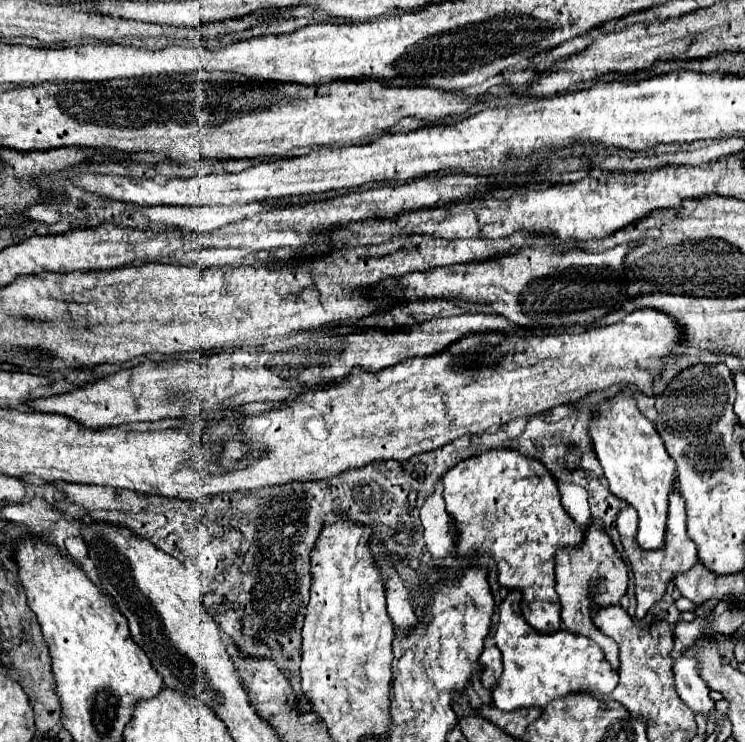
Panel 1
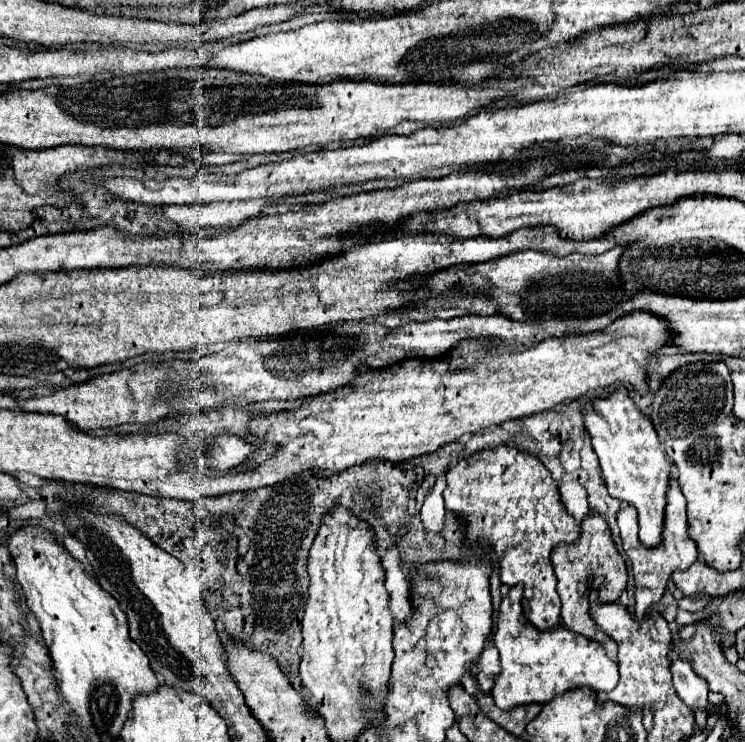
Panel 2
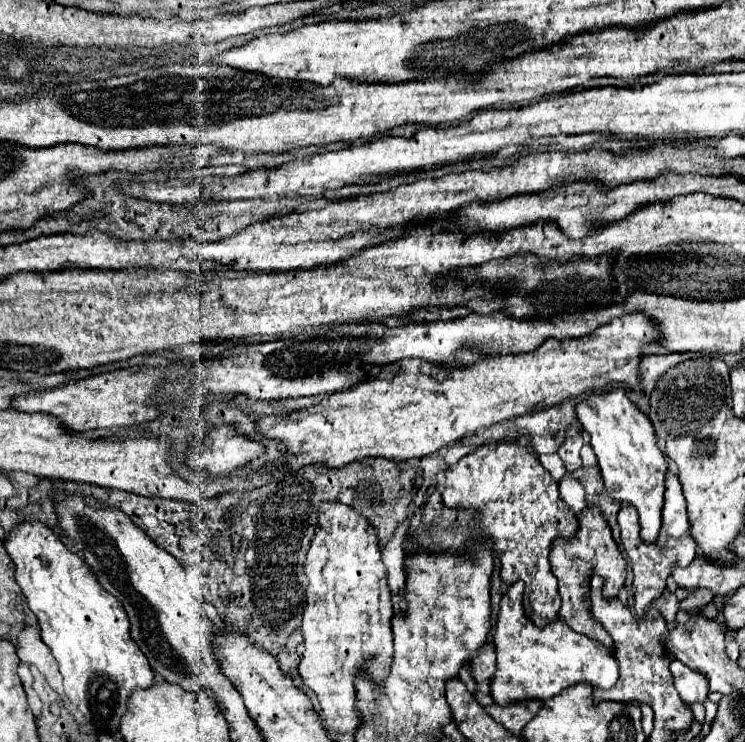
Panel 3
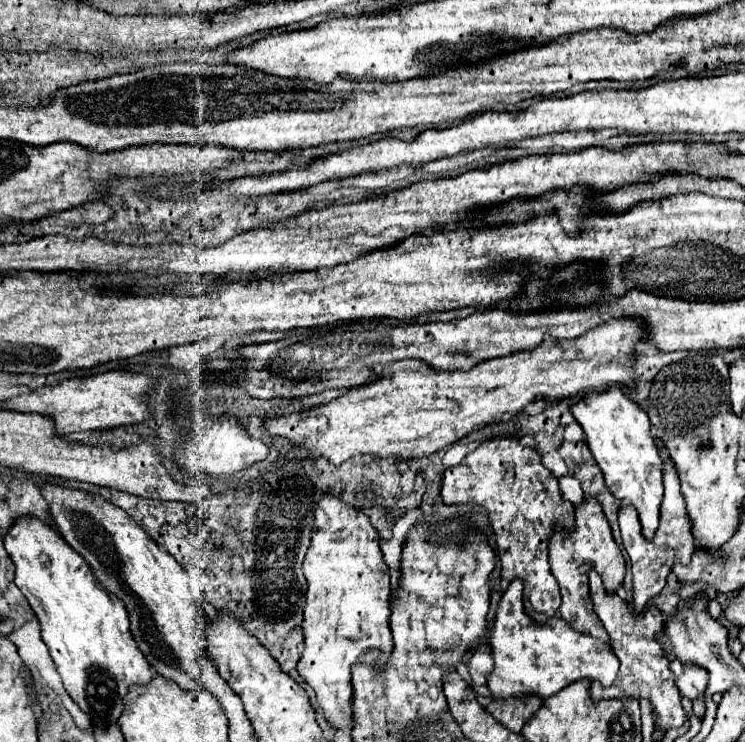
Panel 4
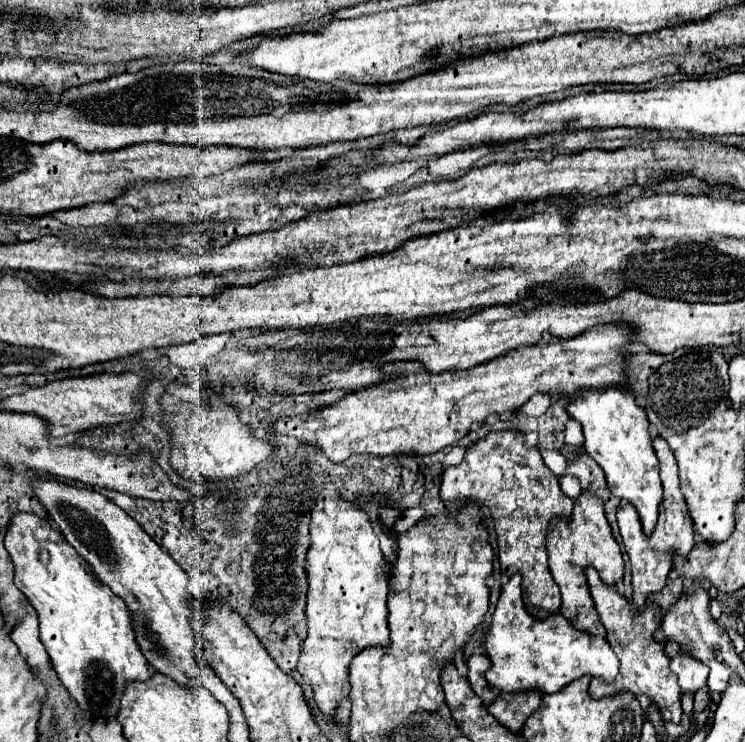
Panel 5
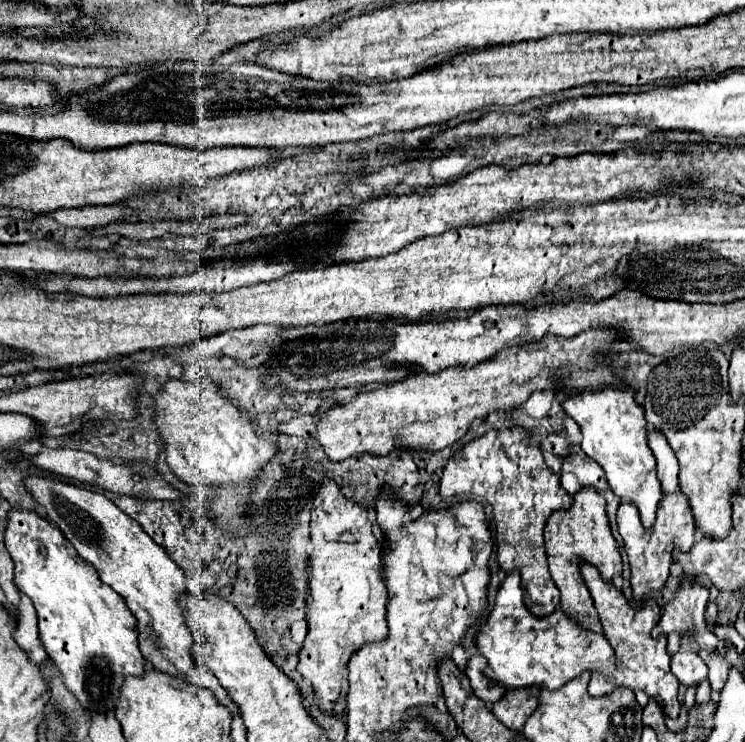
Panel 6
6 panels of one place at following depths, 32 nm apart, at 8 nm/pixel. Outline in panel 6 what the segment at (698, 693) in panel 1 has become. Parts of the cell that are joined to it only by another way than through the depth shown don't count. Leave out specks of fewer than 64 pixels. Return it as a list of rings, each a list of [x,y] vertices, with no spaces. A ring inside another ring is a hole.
[[[684,634],[680,638],[680,650],[672,656],[672,674],[680,680],[680,684],[698,686],[708,676],[708,666],[700,658],[700,646],[696,644],[692,634]]]

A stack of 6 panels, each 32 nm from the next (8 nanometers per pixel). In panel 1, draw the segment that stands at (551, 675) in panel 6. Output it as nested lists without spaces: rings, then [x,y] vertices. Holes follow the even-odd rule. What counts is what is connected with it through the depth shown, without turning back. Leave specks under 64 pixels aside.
[[[510,590],[508,596],[502,600],[500,604],[500,620],[496,626],[496,646],[502,652],[502,676],[496,682],[496,688],[492,690],[492,700],[494,704],[504,710],[516,710],[516,708],[530,708],[530,706],[540,706],[544,708],[546,704],[550,704],[556,698],[562,698],[566,694],[576,694],[576,692],[590,692],[596,698],[610,694],[616,684],[618,684],[618,672],[612,668],[612,664],[604,658],[604,652],[600,650],[600,646],[596,642],[592,642],[586,636],[580,634],[572,634],[568,630],[558,630],[552,634],[540,634],[538,630],[534,630],[522,616],[520,610],[520,590]]]

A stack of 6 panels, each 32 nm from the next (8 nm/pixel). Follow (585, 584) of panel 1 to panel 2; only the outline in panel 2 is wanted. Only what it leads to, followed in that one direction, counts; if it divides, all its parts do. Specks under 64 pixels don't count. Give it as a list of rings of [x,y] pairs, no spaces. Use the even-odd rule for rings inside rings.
[[[588,514],[582,524],[580,524],[580,538],[572,544],[558,544],[552,550],[552,566],[554,566],[554,574],[558,578],[558,594],[561,599],[561,622],[564,622],[572,632],[584,634],[592,640],[602,642],[602,646],[606,648],[608,656],[612,660],[616,660],[616,642],[612,642],[608,636],[604,636],[600,632],[600,628],[596,626],[596,622],[590,618],[590,586],[592,586],[592,578],[594,576],[604,576],[604,584],[600,586],[600,600],[602,602],[616,602],[622,594],[622,590],[626,588],[626,580],[628,580],[628,572],[626,572],[626,562],[620,556],[612,536],[610,536],[610,528],[604,522],[604,518],[596,516],[596,514]]]

